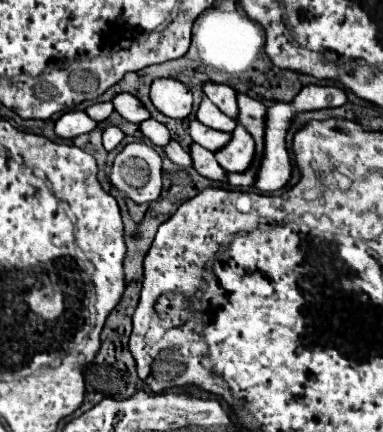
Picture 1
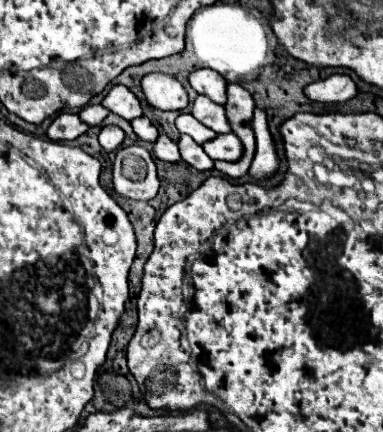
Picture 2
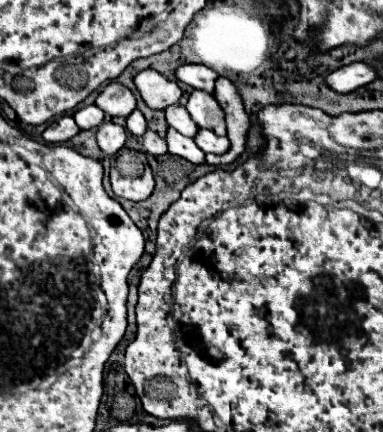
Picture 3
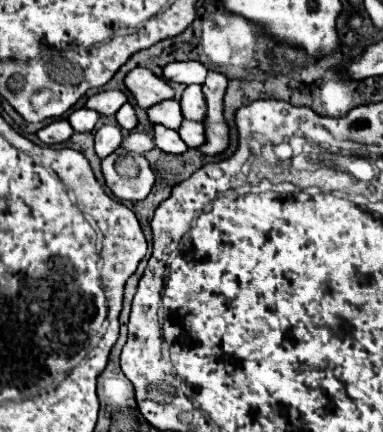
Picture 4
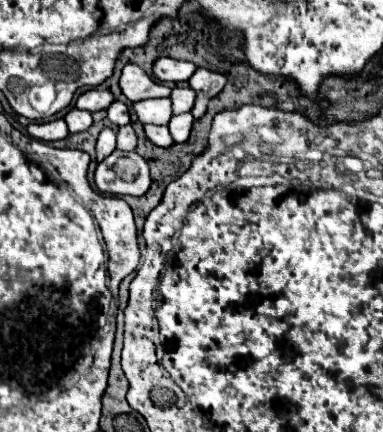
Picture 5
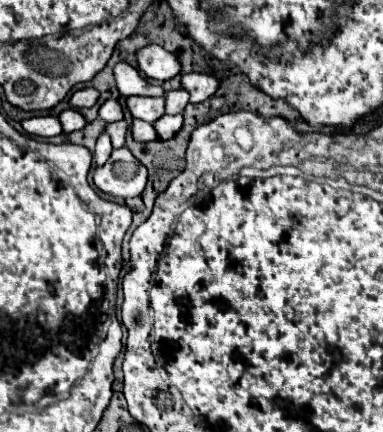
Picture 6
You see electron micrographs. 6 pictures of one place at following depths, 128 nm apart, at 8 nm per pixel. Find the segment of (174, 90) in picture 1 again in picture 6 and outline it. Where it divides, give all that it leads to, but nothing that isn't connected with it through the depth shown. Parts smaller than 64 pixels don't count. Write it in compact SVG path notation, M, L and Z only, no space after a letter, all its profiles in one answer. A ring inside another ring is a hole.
M126 62L116 64L114 78L122 96L164 96L164 88L158 84L148 84L142 74Z

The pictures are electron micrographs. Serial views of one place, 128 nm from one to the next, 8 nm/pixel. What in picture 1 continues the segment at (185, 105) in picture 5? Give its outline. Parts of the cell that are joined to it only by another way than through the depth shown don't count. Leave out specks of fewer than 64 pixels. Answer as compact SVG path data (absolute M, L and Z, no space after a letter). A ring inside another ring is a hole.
M204 98L200 108L198 108L198 120L202 124L206 124L208 128L222 130L222 132L232 132L236 128L236 122L232 118L224 116L208 98Z

